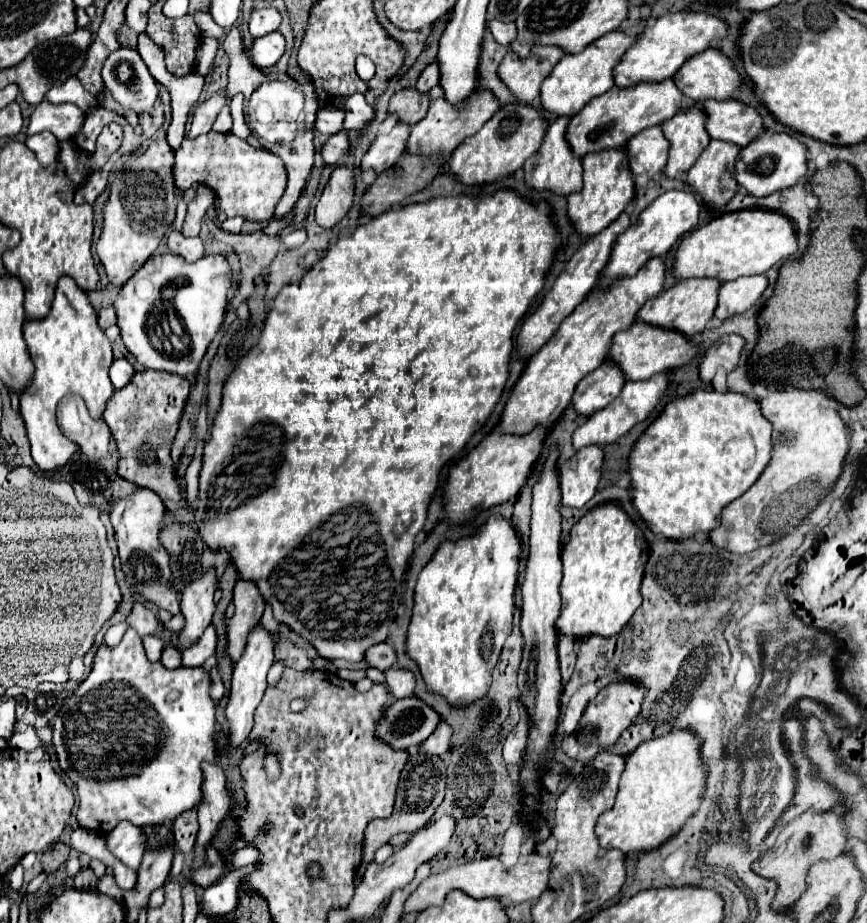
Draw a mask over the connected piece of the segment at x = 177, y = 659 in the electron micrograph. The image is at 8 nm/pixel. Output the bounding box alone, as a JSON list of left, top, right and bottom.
[161,647,181,669]

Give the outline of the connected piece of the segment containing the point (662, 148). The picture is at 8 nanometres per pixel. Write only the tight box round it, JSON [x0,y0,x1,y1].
[625,127,669,179]

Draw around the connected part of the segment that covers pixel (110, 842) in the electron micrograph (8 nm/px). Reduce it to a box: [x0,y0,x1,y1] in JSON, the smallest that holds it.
[107,821,147,867]

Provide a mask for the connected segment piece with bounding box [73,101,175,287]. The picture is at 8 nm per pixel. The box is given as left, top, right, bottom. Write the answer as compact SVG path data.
M157 101L157 107L151 113L141 113L141 117L157 117L157 121L141 121L143 127L143 135L135 135L133 127L115 111L107 111L103 107L89 111L85 115L85 123L81 127L81 131L73 137L73 141L77 143L77 147L87 149L89 153L95 149L95 141L99 137L99 129L105 127L105 123L117 121L125 135L123 135L123 145L119 151L115 151L115 155L109 159L109 163L95 171L89 179L89 183L85 183L85 187L79 187L75 191L75 203L83 205L97 205L101 193L105 193L107 189L107 177L111 171L111 189L109 189L109 197L105 203L105 233L101 233L101 239L97 243L97 255L107 271L107 277L113 285L123 285L137 269L143 261L147 261L153 251L159 247L165 231L171 227L173 219L175 219L175 183L173 183L173 149L169 147L167 141L153 141L149 143L147 151L143 155L131 155L145 139L153 137L161 123L163 123L163 105L161 101Z

